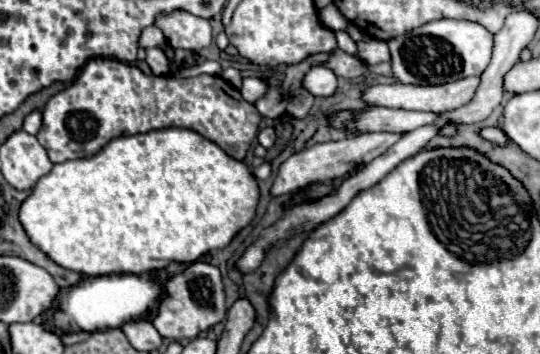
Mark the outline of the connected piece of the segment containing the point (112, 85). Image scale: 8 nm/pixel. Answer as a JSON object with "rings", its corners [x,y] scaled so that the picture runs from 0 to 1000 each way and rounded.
{"rings":[[[174,164],[126,249],[85,288],[78,311],[78,362],[67,390],[85,418],[96,458],[122,458],[170,441],[219,384],[326,356],[359,367],[404,407],[433,452],[452,452],[478,379],[481,345],[485,328],[474,299],[452,288],[444,260],[407,215],[270,215],[252,186]]]}

